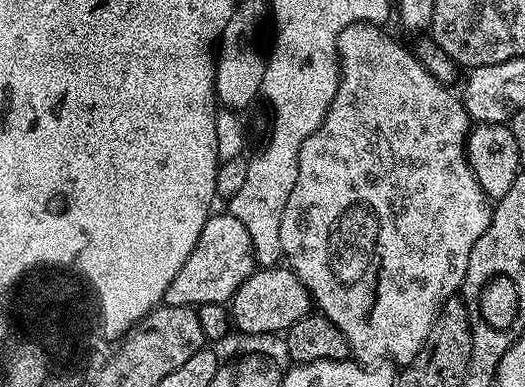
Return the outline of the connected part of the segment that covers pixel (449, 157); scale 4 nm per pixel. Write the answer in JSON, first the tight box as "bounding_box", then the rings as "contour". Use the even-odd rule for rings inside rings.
{"bounding_box":[281,21,493,367],"contour":[[[362,21],[341,31],[335,41],[339,52],[337,95],[333,95],[333,103],[327,108],[323,125],[317,127],[317,131],[313,131],[313,135],[309,135],[309,139],[305,139],[301,145],[297,183],[293,183],[293,191],[289,191],[289,203],[285,203],[285,211],[281,211],[281,251],[286,268],[292,269],[299,282],[309,291],[314,308],[328,317],[339,328],[341,335],[345,335],[354,360],[368,367],[386,361],[406,367],[423,349],[423,340],[429,335],[439,308],[449,297],[456,296],[462,290],[469,267],[469,251],[473,251],[473,243],[485,235],[491,222],[493,205],[485,191],[481,191],[481,183],[477,183],[465,156],[467,135],[473,122],[462,100],[456,94],[454,97],[447,90],[450,88],[437,80],[410,48],[406,49],[401,42],[394,41],[383,31],[380,26]]]}

